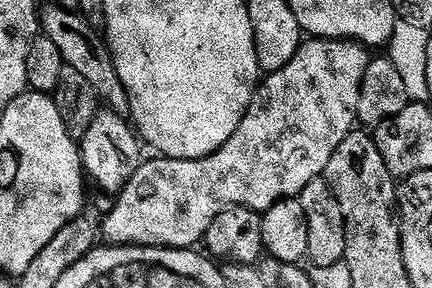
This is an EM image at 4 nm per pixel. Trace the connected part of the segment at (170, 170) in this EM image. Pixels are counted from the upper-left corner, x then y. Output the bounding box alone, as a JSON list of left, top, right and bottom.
[103,39,370,249]

